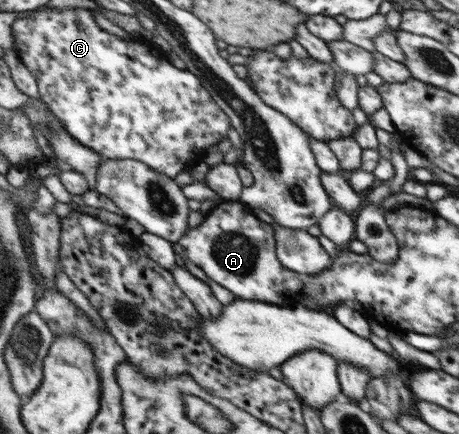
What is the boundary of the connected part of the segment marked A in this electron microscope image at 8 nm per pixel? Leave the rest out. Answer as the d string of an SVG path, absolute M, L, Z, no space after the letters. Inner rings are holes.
M221 200L206 214L204 223L188 230L178 243L173 244L173 250L203 278L210 277L222 287L226 287L238 299L263 301L280 307L292 308L292 305L298 305L298 297L303 291L305 275L285 268L278 261L275 232L273 225L260 221L252 209L242 201Z

